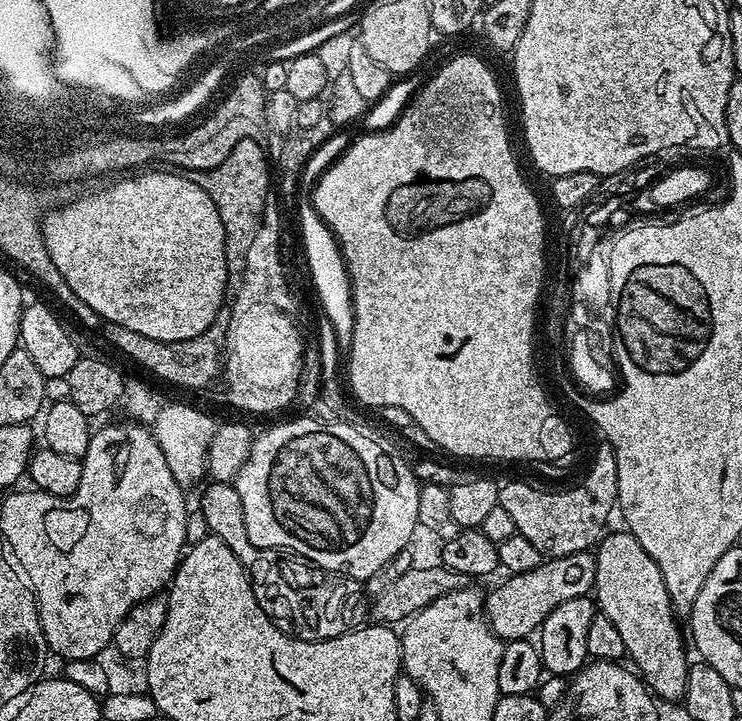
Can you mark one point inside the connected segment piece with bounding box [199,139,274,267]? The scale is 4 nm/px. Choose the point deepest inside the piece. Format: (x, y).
(238, 184)

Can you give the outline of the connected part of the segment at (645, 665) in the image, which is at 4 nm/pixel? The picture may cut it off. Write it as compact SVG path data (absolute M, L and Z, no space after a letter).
M627 530L611 532L609 531L594 549L596 558L594 603L599 615L610 618L610 622L614 622L614 627L622 634L622 642L626 642L627 659L633 660L631 663L635 671L648 685L653 697L661 701L662 699L683 701L690 659L688 660L687 654L684 653L686 636L685 633L684 636L680 633L680 624L676 621L678 613L670 602L670 594L666 590L662 570L658 570L658 562L654 562L654 558L650 558L650 554L642 550L642 542L638 542L638 538L634 538L631 532Z

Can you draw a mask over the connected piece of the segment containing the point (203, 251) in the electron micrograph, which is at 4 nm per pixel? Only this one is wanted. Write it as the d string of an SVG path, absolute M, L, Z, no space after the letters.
M131 176L127 184L120 184L114 191L102 194L100 200L86 202L81 208L60 211L60 216L53 217L48 227L48 237L50 258L54 266L58 266L58 274L66 278L70 290L74 290L90 310L97 312L101 320L118 322L120 329L134 330L137 334L146 334L146 338L158 338L162 342L193 340L204 332L204 324L212 320L212 312L216 312L216 304L220 304L220 292L224 289L224 236L220 232L220 220L216 220L216 208L208 204L208 196L204 196L200 188L192 188L192 184L176 180L176 176L144 176L144 180Z

